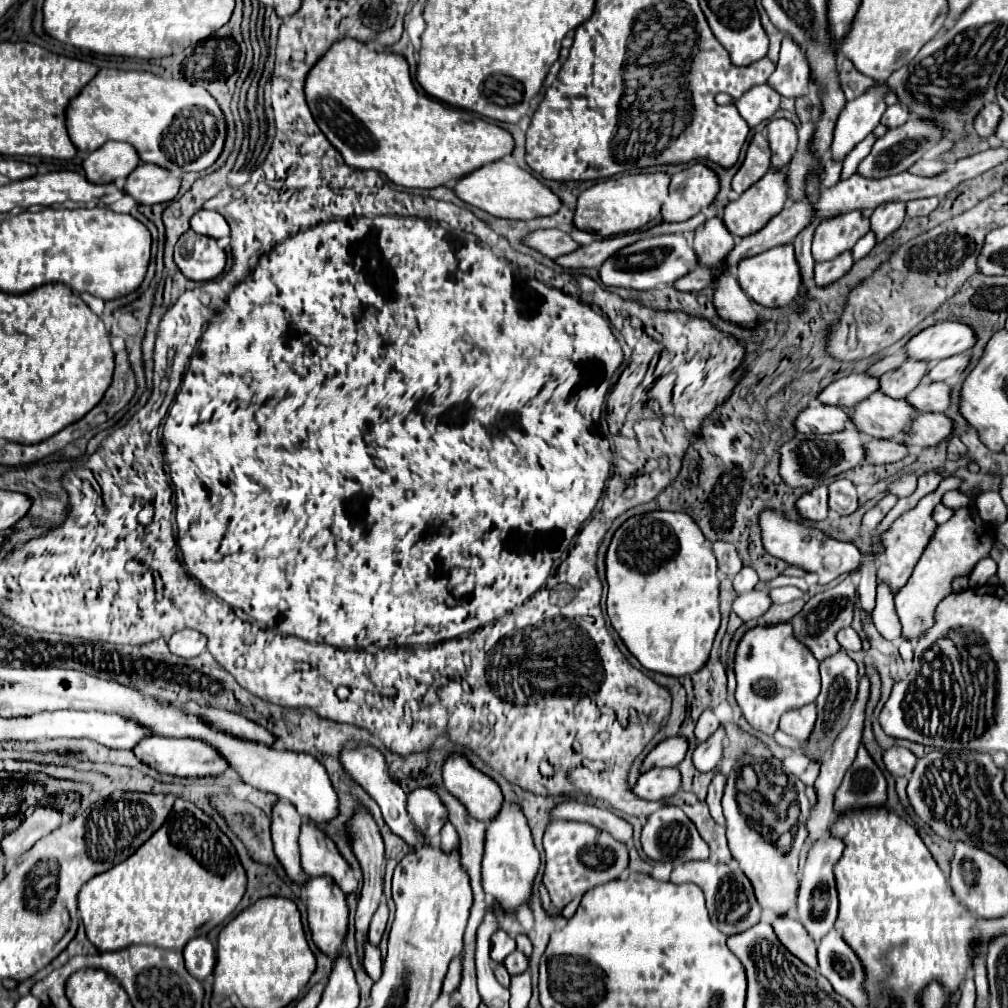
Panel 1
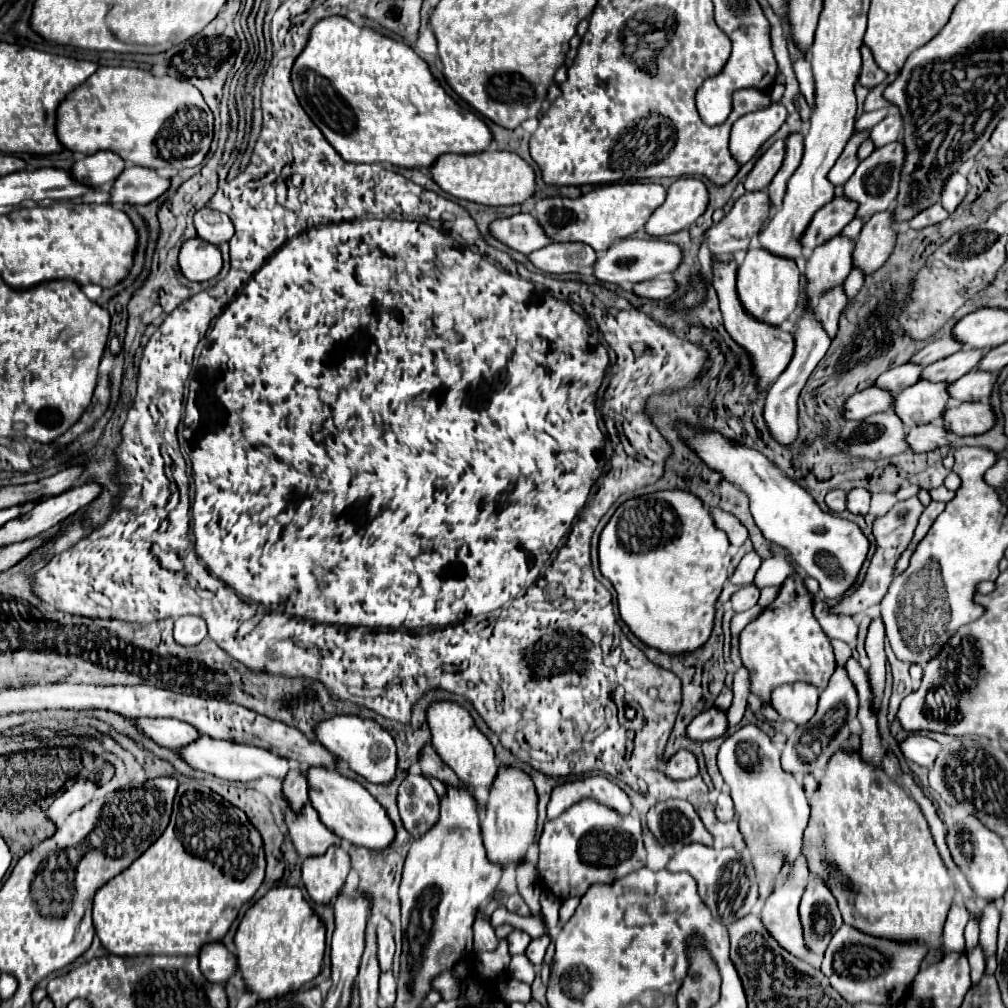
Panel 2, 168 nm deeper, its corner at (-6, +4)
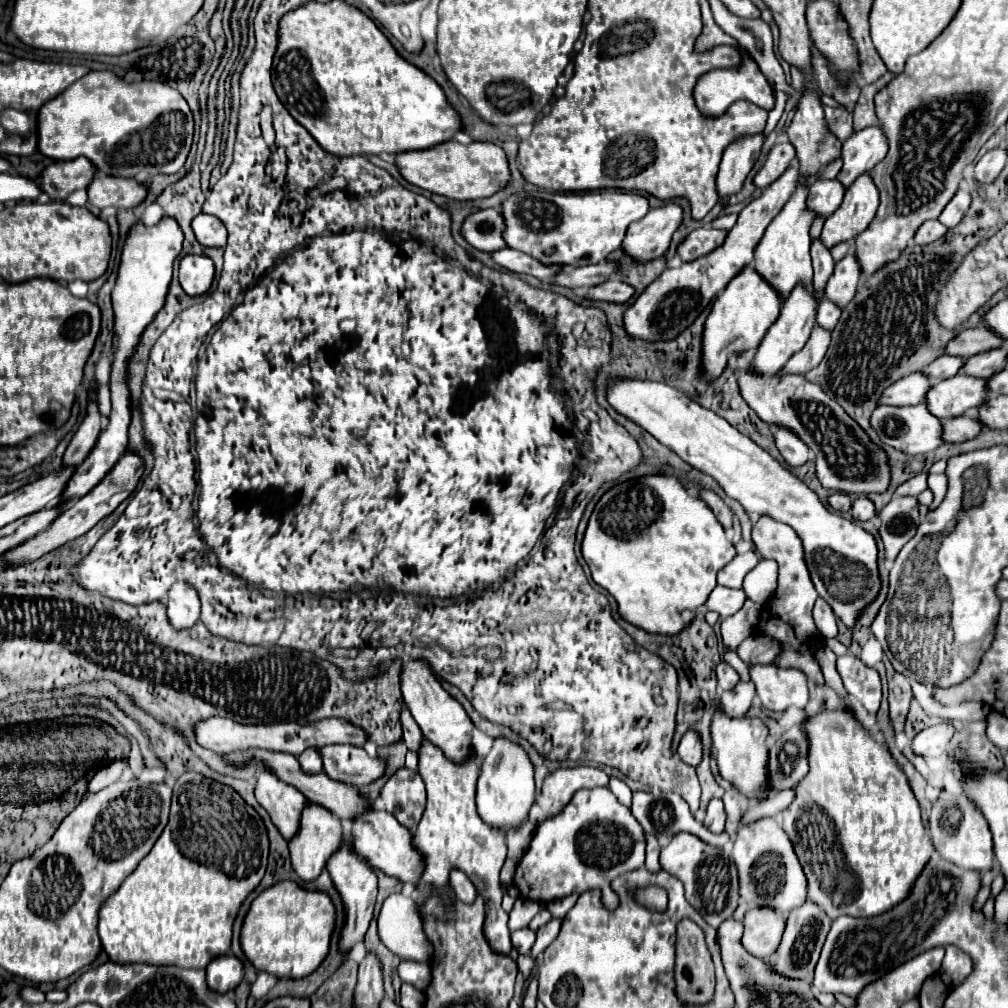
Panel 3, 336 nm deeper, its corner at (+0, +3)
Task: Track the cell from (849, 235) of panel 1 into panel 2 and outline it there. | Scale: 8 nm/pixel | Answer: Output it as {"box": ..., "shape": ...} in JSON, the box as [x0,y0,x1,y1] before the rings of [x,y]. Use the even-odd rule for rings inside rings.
{"box":[804,233,856,299],"shape":[[[840,233],[814,249],[804,269],[804,277],[808,279],[808,295],[812,299],[818,299],[822,291],[844,283],[852,269],[854,247],[856,241]]]}

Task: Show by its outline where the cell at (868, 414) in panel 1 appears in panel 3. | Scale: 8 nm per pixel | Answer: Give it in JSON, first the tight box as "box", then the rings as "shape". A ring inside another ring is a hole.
{"box":[928,376,988,418],"shape":[[[954,376],[952,380],[942,380],[928,392],[928,408],[942,418],[956,418],[970,408],[982,406],[988,398],[988,380],[974,376]]]}

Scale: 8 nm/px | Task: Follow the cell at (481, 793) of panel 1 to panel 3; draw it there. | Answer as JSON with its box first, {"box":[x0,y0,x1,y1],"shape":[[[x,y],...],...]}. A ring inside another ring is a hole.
{"box":[400,658,472,760],"shape":[[[404,658],[402,660],[402,670],[400,670],[400,690],[404,696],[404,704],[412,712],[416,724],[420,726],[422,734],[432,740],[438,748],[444,748],[444,754],[450,760],[464,760],[462,756],[468,756],[468,748],[472,746],[472,722],[466,716],[464,708],[442,688],[438,678],[434,676],[428,660],[412,660]]]}

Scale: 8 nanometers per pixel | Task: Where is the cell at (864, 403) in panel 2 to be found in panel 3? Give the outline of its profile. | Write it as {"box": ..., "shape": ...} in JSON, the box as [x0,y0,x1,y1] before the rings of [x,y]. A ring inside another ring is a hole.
{"box":[880,372,932,404],"shape":[[[916,372],[912,376],[906,376],[904,380],[898,380],[892,384],[892,388],[884,390],[884,396],[880,398],[880,404],[920,404],[924,402],[928,390],[932,388],[930,378],[924,372]]]}

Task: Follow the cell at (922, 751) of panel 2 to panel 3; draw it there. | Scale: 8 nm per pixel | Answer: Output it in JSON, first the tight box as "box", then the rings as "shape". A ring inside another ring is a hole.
{"box":[912,722,954,756],"shape":[[[940,722],[940,724],[934,724],[926,730],[922,730],[914,742],[912,742],[912,748],[916,754],[920,756],[942,756],[954,736],[954,726],[950,722]]]}

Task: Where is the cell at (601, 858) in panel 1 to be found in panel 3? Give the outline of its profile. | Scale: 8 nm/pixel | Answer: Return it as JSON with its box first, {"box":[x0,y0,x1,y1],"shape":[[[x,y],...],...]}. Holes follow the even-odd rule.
{"box":[514,788,644,904],"shape":[[[610,788],[580,790],[562,812],[536,828],[526,854],[516,866],[514,886],[522,898],[548,904],[574,892],[608,888],[616,876],[644,866],[644,852],[642,826]]]}

